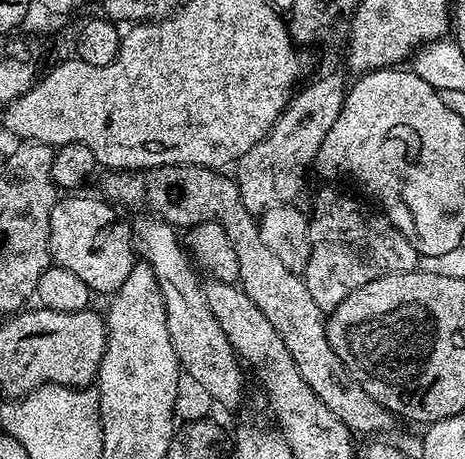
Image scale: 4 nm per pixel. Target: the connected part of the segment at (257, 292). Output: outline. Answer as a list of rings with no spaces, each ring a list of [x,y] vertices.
[[[154,166],[151,170],[109,170],[102,173],[100,197],[104,201],[112,204],[114,207],[130,206],[137,210],[140,206],[150,206],[152,213],[162,221],[169,223],[174,228],[192,228],[200,222],[214,222],[227,232],[231,244],[235,248],[235,256],[239,260],[239,285],[251,300],[255,300],[257,307],[271,320],[275,332],[283,340],[287,352],[291,352],[291,360],[295,360],[295,368],[299,368],[299,376],[307,380],[311,392],[347,424],[347,428],[353,431],[354,435],[373,434],[376,430],[385,430],[392,422],[395,422],[394,415],[390,414],[385,407],[380,406],[376,400],[368,394],[363,387],[358,386],[349,375],[348,368],[339,360],[335,354],[325,331],[327,321],[326,315],[311,300],[311,292],[307,292],[307,284],[304,277],[300,274],[293,274],[287,267],[277,259],[267,244],[263,244],[263,236],[258,219],[249,213],[248,208],[243,204],[241,193],[237,187],[236,181],[232,177],[224,178],[220,169],[211,166]]]

